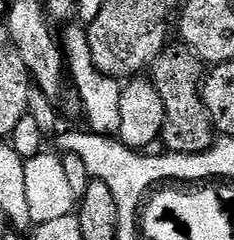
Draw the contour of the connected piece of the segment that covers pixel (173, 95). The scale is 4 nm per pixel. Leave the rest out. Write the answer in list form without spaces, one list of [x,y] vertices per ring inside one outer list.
[[[167,43],[166,49],[154,59],[152,79],[166,111],[166,121],[160,139],[166,145],[167,153],[179,152],[191,156],[207,152],[214,147],[216,143],[214,123],[210,121],[210,115],[202,101],[204,62],[200,57],[184,43]]]

